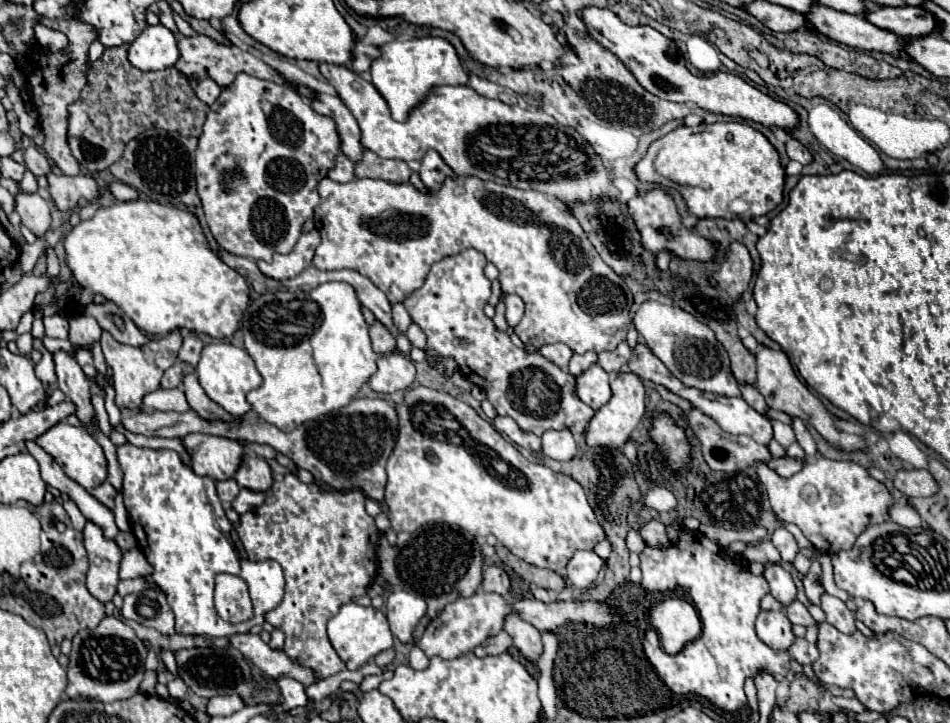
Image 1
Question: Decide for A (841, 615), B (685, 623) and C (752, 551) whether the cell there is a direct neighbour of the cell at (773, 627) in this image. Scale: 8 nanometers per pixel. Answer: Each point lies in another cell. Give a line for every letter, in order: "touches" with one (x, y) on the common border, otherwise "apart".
A: apart
B: apart
C: apart

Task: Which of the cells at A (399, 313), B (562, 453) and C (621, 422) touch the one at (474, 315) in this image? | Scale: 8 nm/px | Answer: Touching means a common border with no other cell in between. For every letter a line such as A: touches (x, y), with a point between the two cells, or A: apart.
A: touches (407, 311)
B: touches (559, 429)
C: touches (588, 423)

